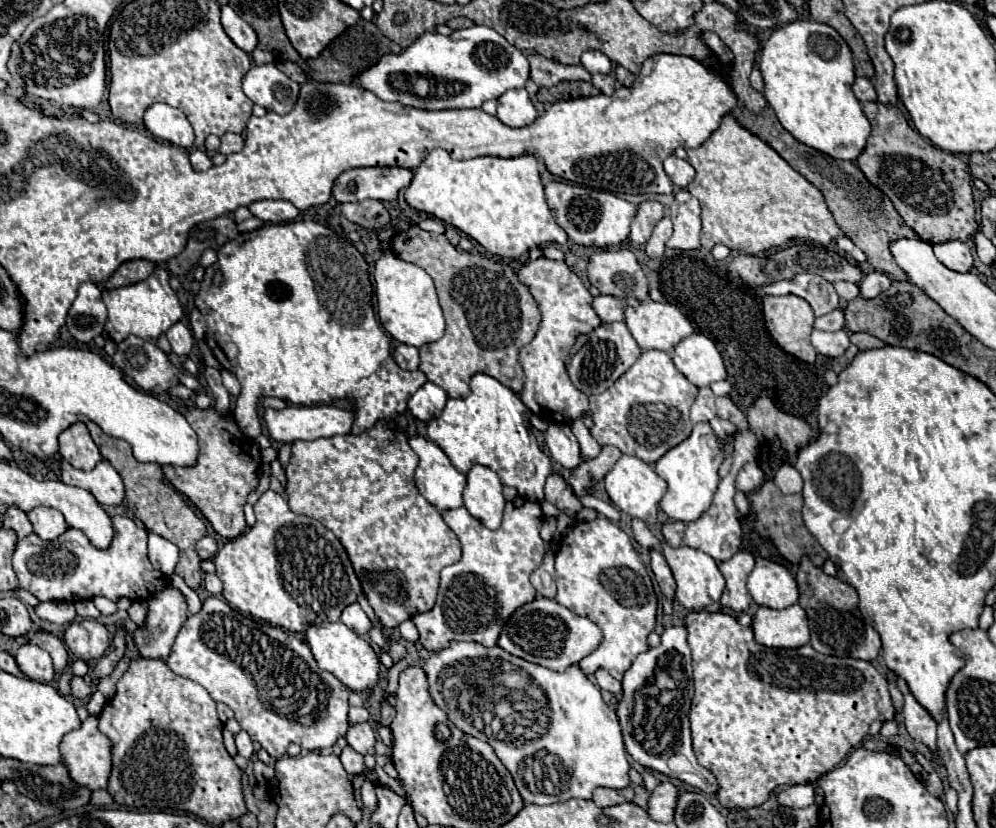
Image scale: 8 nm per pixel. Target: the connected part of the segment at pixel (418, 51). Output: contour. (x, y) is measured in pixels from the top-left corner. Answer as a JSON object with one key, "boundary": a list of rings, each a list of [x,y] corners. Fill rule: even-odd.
{"boundary":[[[474,25],[454,31],[450,37],[440,33],[422,35],[400,55],[384,55],[370,71],[358,75],[358,83],[382,101],[400,101],[418,109],[462,109],[480,107],[484,101],[498,99],[508,89],[522,89],[530,77],[526,55],[510,45],[490,27]]]}

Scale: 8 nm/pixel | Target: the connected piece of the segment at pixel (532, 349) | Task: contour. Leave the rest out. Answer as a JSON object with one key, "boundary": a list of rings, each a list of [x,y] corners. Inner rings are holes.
{"boundary":[[[546,257],[522,265],[522,269],[518,271],[518,279],[530,289],[542,313],[536,337],[526,347],[522,347],[518,355],[518,361],[526,375],[520,399],[534,415],[542,417],[544,421],[572,425],[572,421],[588,413],[588,397],[572,385],[566,373],[566,359],[578,335],[590,333],[600,325],[600,319],[592,309],[592,295],[582,279],[572,273],[566,263]]]}

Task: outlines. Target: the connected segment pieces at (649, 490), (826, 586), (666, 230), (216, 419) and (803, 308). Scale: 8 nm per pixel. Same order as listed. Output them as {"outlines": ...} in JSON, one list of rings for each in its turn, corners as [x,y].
{"outlines":[[[[622,455],[618,459],[618,463],[614,465],[614,469],[606,475],[604,479],[606,491],[612,499],[612,503],[628,513],[630,517],[638,517],[644,523],[656,523],[656,515],[658,515],[658,503],[666,493],[666,481],[654,471],[652,465],[640,461],[638,457],[630,457],[630,455]]],[[[802,559],[800,571],[796,575],[796,583],[800,589],[800,607],[808,613],[808,625],[810,625],[810,645],[824,655],[834,657],[854,657],[862,661],[874,661],[880,653],[880,635],[866,627],[862,621],[860,609],[858,609],[858,595],[856,591],[840,581],[838,577],[826,575],[820,567],[814,567],[810,559]]],[[[664,217],[658,221],[658,225],[654,227],[648,243],[646,243],[646,255],[652,257],[652,259],[658,259],[664,255],[664,247],[666,247],[666,241],[668,237],[672,235],[672,221],[670,217]]],[[[214,407],[202,411],[202,409],[190,409],[186,413],[186,421],[198,431],[198,443],[200,443],[200,455],[198,463],[194,467],[162,467],[164,477],[172,483],[176,491],[186,495],[200,511],[202,515],[210,521],[212,529],[224,537],[224,539],[234,539],[246,531],[246,521],[244,521],[244,505],[246,497],[256,489],[258,485],[258,469],[260,469],[260,451],[252,439],[246,439],[240,429],[234,425],[234,419],[230,415],[220,415],[214,411]]],[[[766,295],[764,301],[764,321],[774,337],[774,341],[790,355],[814,363],[816,351],[810,345],[810,333],[814,323],[812,307],[796,295],[774,297]]]]}

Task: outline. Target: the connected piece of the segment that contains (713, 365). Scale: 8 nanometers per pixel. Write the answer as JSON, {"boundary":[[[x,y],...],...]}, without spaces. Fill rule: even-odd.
{"boundary":[[[702,333],[682,339],[672,351],[672,361],[696,387],[708,387],[714,381],[726,379],[726,367],[716,345]]]}

